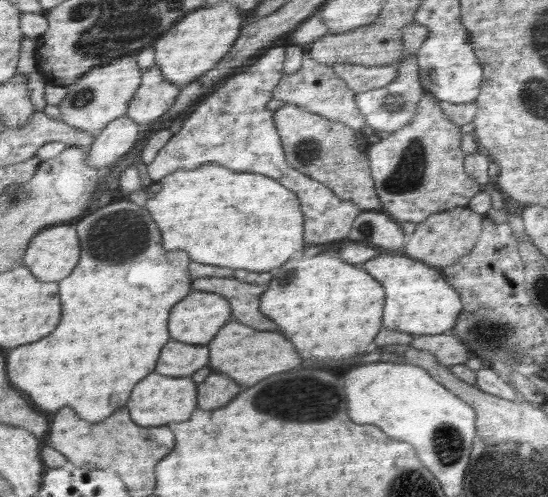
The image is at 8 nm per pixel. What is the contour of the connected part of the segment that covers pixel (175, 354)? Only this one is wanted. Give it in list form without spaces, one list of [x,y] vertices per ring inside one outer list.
[[[168,341],[156,363],[156,373],[168,377],[192,375],[209,363],[209,353],[207,345],[184,345],[180,341]]]

